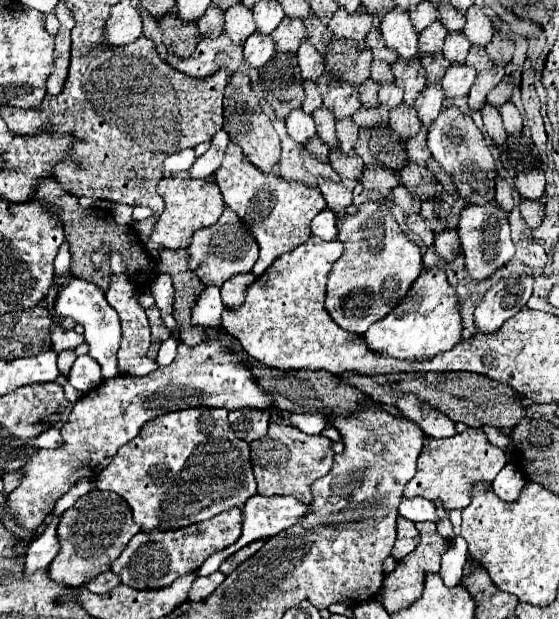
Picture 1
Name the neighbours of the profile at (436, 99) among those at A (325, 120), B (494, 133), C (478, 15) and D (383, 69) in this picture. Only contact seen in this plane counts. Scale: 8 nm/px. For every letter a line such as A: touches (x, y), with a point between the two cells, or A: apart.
A: apart
B: apart
C: apart
D: apart

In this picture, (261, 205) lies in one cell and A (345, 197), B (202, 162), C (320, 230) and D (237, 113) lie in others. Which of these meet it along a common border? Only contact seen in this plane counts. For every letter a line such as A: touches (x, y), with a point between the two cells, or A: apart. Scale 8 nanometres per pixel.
A: touches (322, 196)
B: touches (223, 159)
C: touches (313, 218)
D: touches (249, 160)

